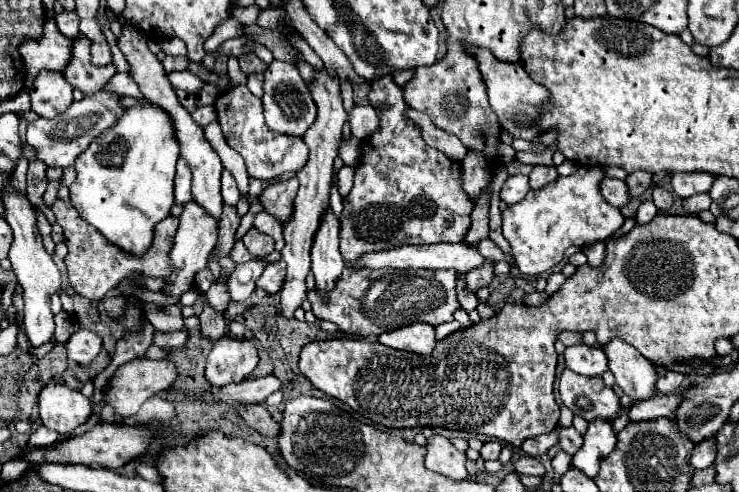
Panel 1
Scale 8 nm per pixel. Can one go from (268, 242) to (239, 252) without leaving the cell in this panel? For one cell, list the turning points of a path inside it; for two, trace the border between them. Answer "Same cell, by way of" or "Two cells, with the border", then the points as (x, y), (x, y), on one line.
Two cells, with the border (243, 239), (246, 249), (248, 249), (248, 251), (255, 258), (257, 258)

